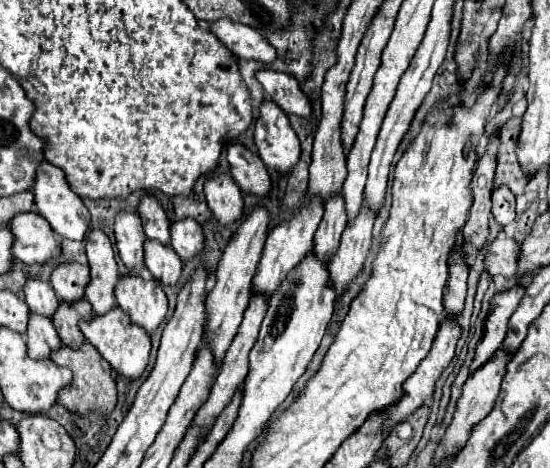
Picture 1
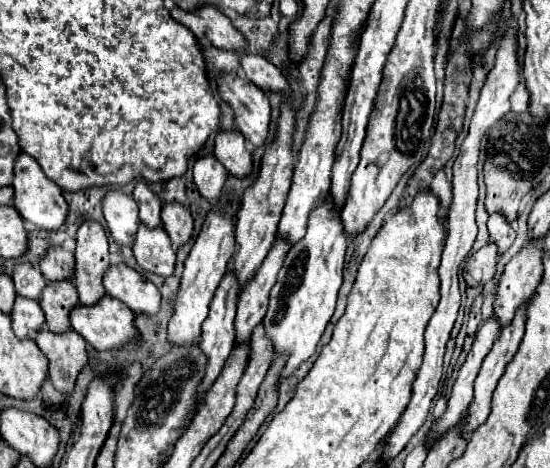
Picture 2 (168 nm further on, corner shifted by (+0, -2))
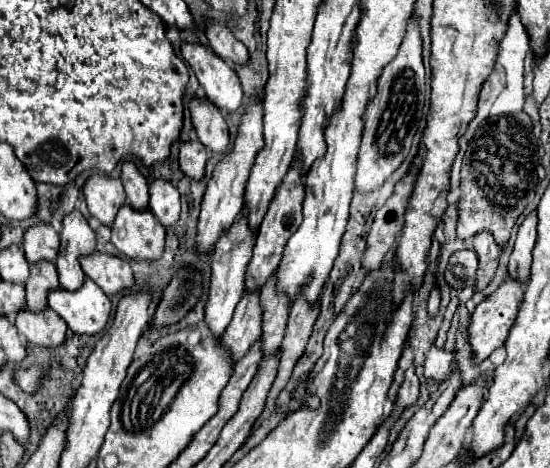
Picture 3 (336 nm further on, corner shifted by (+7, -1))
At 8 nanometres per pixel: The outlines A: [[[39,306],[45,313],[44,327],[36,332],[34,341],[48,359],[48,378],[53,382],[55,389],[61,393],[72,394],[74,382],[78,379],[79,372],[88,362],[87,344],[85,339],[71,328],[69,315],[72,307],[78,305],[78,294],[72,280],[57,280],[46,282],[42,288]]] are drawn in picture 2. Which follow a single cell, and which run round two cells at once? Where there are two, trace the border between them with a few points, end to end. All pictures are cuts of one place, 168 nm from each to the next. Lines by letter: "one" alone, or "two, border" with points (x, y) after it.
A: two, border (44, 326), (52, 332), (62, 332), (70, 328)

